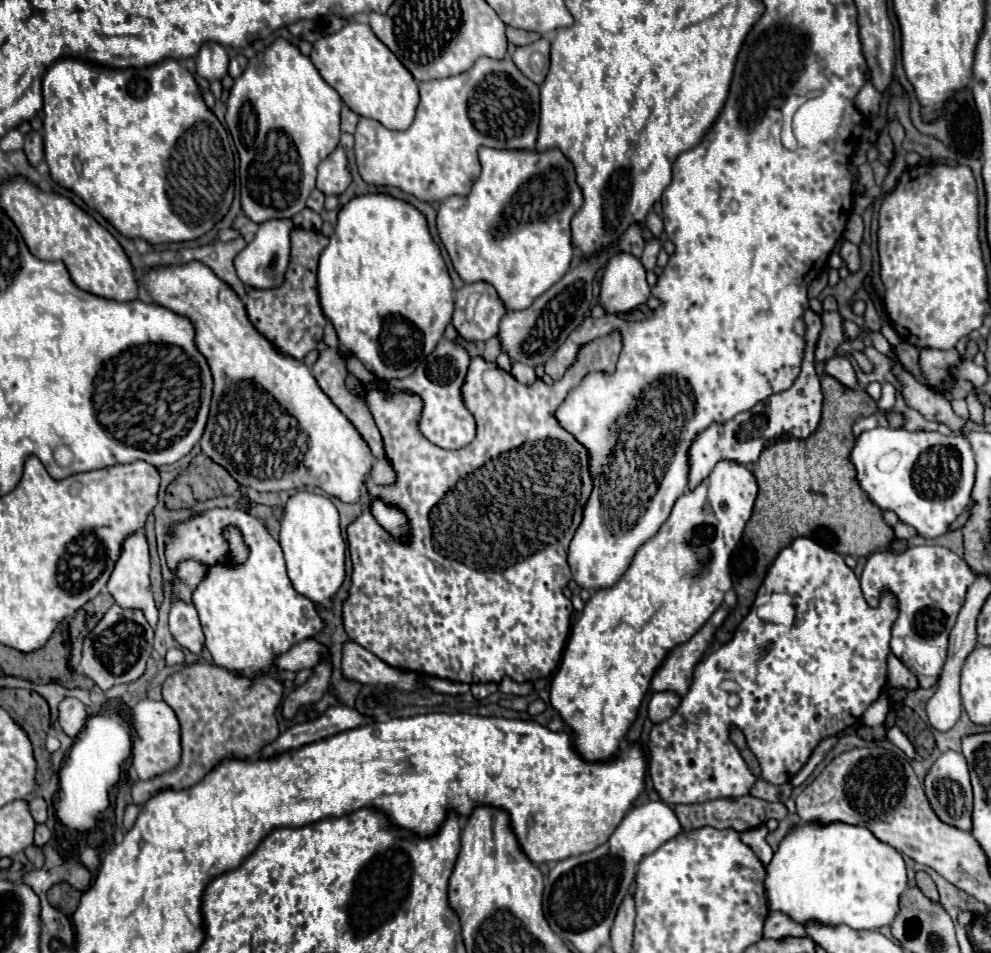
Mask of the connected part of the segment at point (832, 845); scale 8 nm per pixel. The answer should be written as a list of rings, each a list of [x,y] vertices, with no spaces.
[[[834,822],[828,826],[796,826],[774,852],[774,858],[766,868],[764,886],[769,911],[784,912],[800,924],[816,920],[822,924],[848,924],[856,930],[878,930],[882,926],[890,926],[892,918],[896,918],[896,910],[900,910],[898,898],[908,888],[908,878],[906,864],[898,850],[880,842],[864,826],[848,826]]]

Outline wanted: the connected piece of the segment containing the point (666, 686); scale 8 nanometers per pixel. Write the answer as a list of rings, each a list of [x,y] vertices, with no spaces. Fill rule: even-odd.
[[[718,608],[710,620],[686,642],[676,646],[664,660],[664,664],[658,668],[658,672],[652,678],[652,690],[654,692],[674,692],[684,696],[692,682],[692,670],[694,664],[704,656],[708,642],[714,636],[714,630],[722,624],[726,618],[726,608]]]

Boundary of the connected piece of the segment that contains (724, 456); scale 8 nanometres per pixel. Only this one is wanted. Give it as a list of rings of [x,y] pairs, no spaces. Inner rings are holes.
[[[806,310],[804,314],[804,324],[806,324],[806,336],[804,336],[804,362],[800,368],[800,374],[796,382],[780,392],[772,394],[764,402],[758,402],[754,408],[734,416],[732,420],[724,424],[712,424],[704,432],[700,432],[694,440],[692,446],[688,448],[688,466],[690,466],[690,478],[688,478],[688,490],[694,490],[708,478],[708,474],[714,470],[716,462],[730,460],[730,462],[740,462],[742,466],[750,466],[758,460],[760,456],[760,446],[766,446],[766,440],[788,432],[794,438],[808,438],[818,422],[820,422],[820,410],[822,410],[822,392],[820,392],[820,380],[814,370],[814,348],[816,340],[820,334],[820,316],[814,314],[812,310]]]

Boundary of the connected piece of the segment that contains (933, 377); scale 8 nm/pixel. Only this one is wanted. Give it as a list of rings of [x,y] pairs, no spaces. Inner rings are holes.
[[[924,348],[920,352],[920,368],[934,390],[942,390],[944,386],[952,384],[948,368],[954,366],[956,362],[960,362],[960,354],[954,348],[952,350]]]

